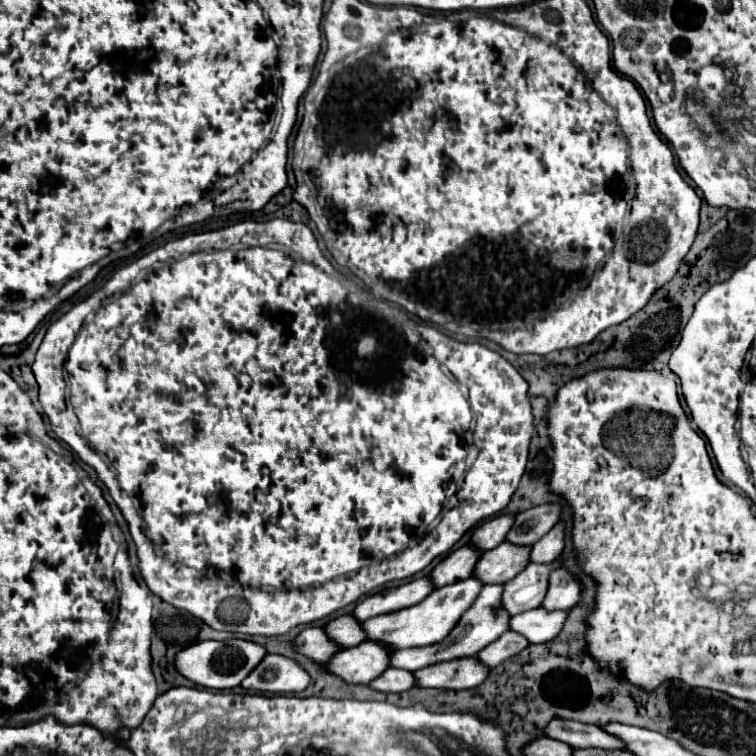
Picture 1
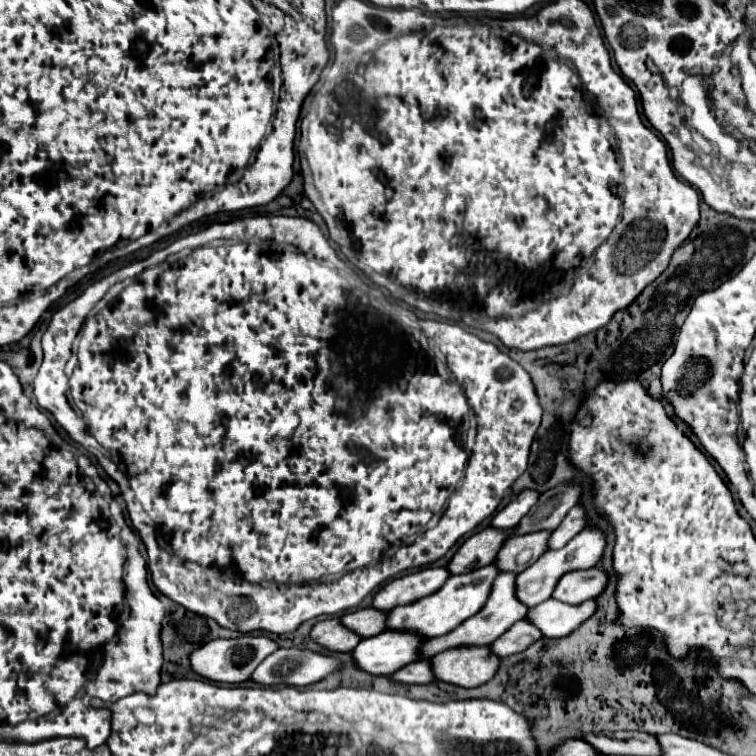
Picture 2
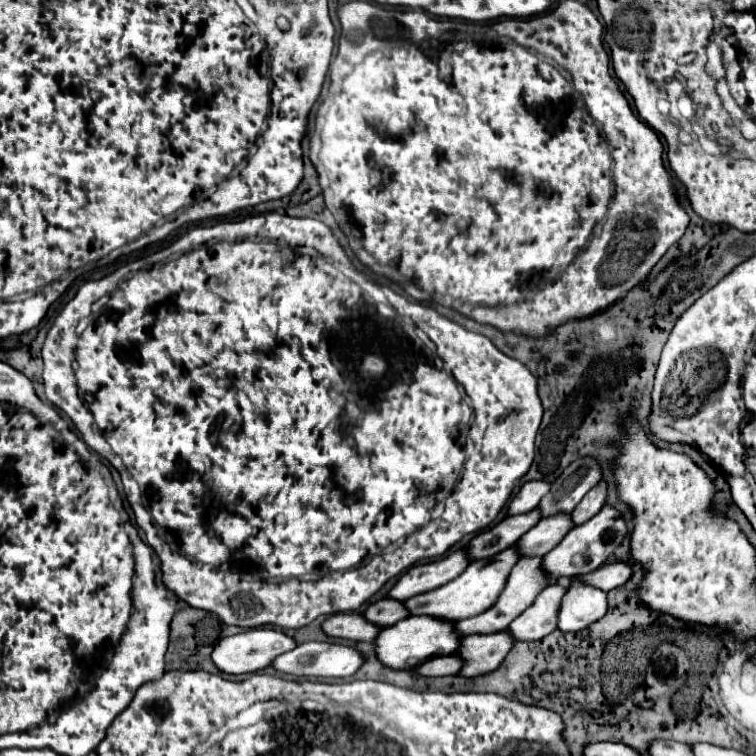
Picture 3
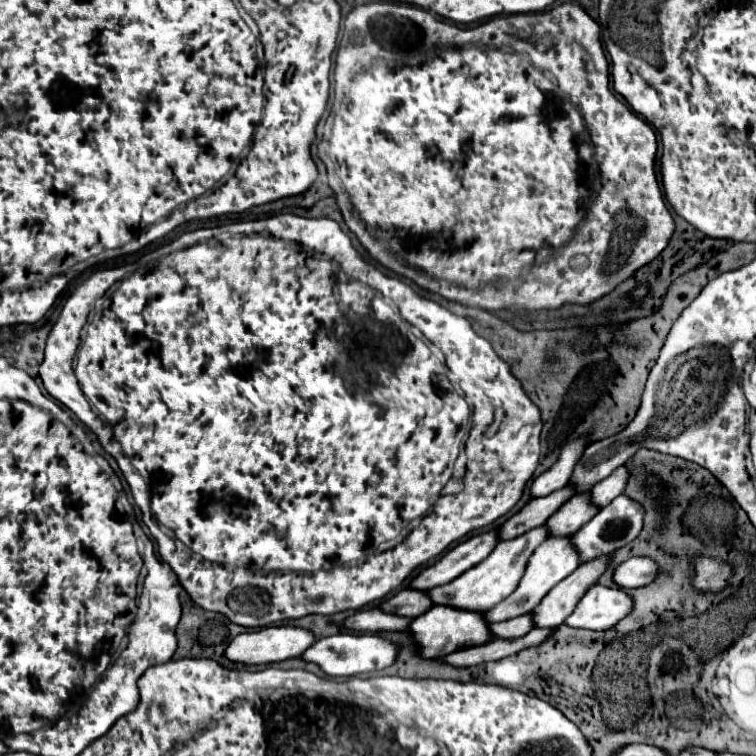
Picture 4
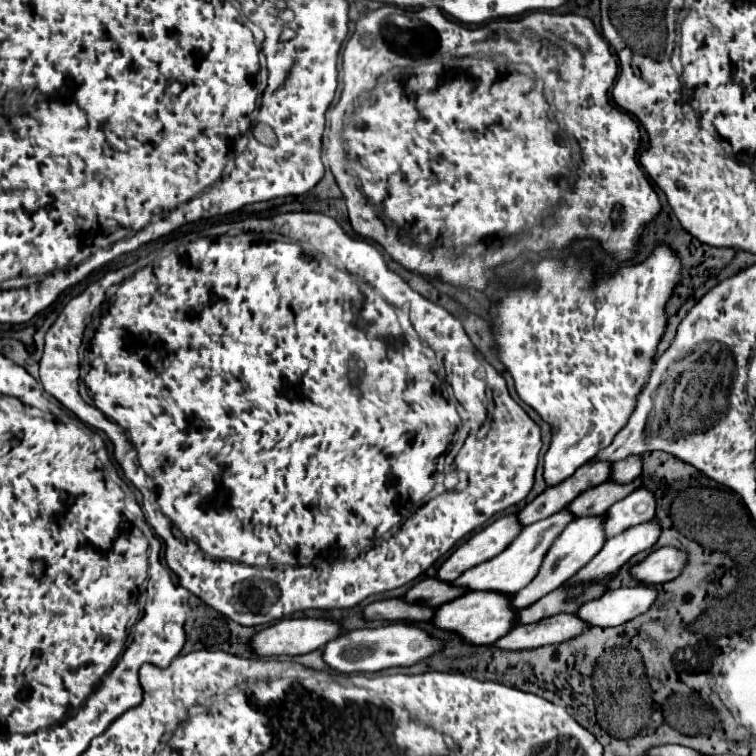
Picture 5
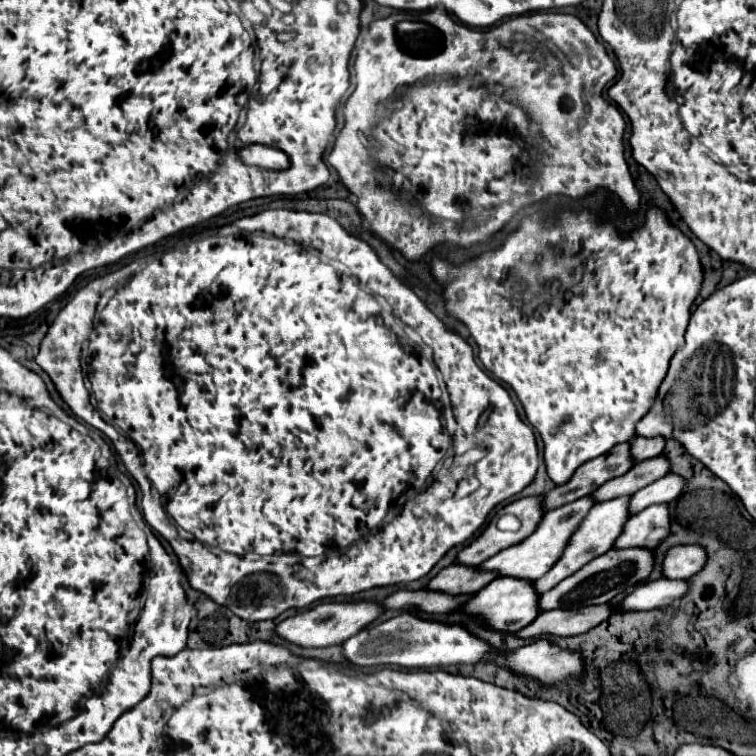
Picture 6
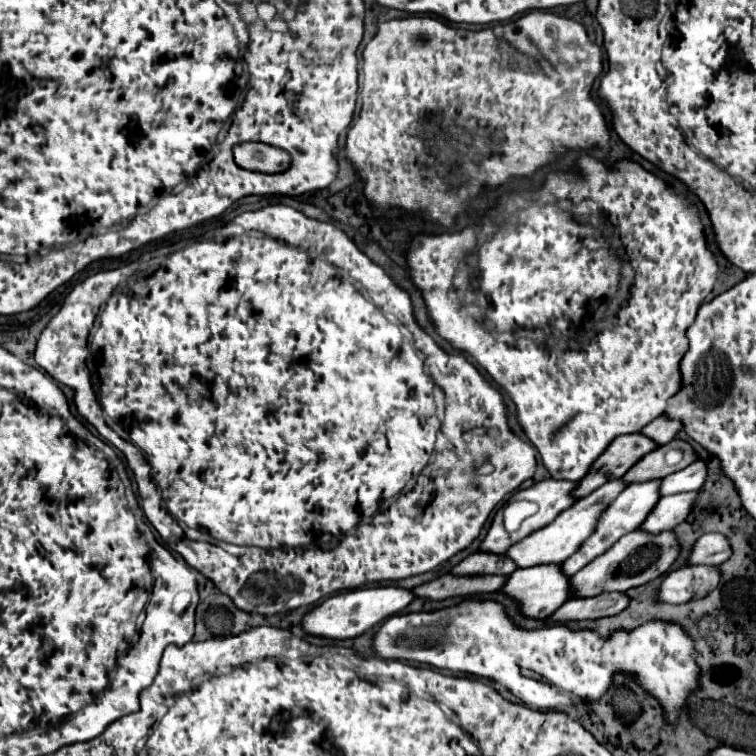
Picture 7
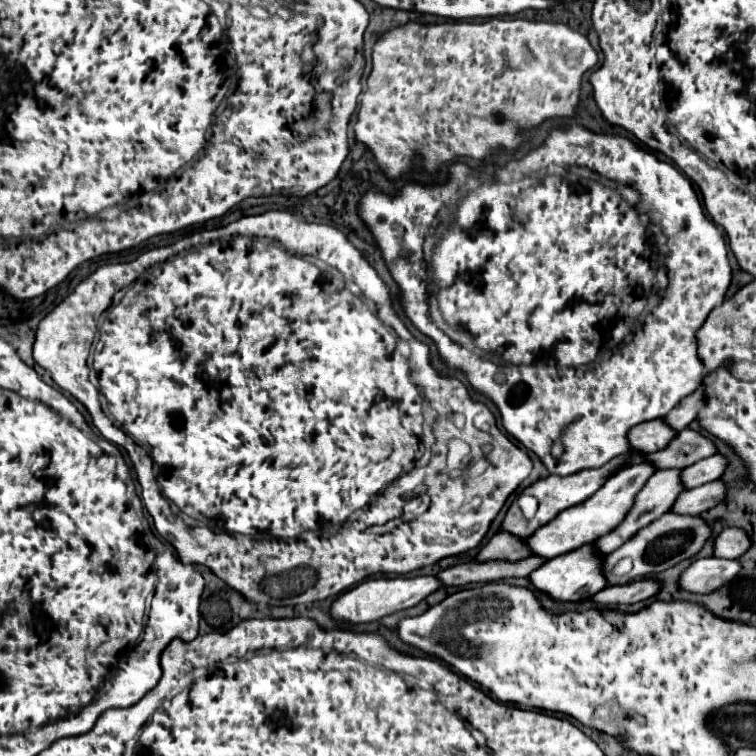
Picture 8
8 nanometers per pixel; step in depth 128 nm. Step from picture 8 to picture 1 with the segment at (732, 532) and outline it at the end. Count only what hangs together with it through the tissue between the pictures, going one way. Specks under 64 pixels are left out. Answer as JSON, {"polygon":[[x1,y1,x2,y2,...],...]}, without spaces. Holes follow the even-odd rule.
{"polygon":[[558,568,550,576,550,586,548,594,542,602,546,610,570,610,576,600,580,600,582,592,582,582,566,568]]}

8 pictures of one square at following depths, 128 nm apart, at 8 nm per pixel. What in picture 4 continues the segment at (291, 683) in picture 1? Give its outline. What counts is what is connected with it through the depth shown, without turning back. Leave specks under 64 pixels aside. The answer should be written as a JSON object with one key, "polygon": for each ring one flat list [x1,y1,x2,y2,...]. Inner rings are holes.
{"polygon":[[334,634,316,640,316,644,310,646,302,658,306,662,318,664,328,676,356,676,392,666,396,662,398,652,400,646,396,642,382,638,378,634]]}

